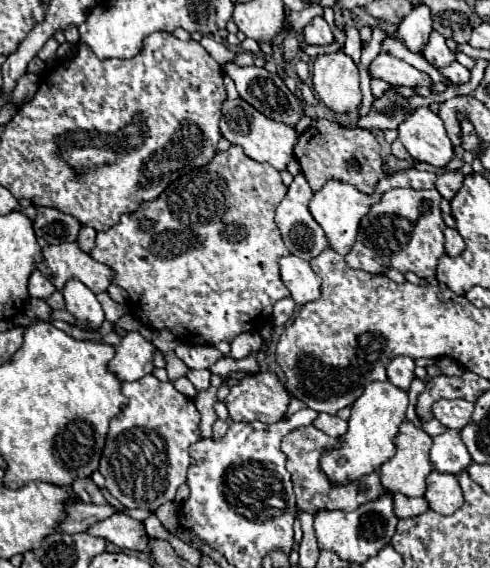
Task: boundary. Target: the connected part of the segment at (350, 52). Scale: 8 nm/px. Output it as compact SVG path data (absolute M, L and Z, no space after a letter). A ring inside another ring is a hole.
M349 27L346 30L346 41L342 49L349 57L352 58L356 65L360 63L362 45L360 33L356 27Z

